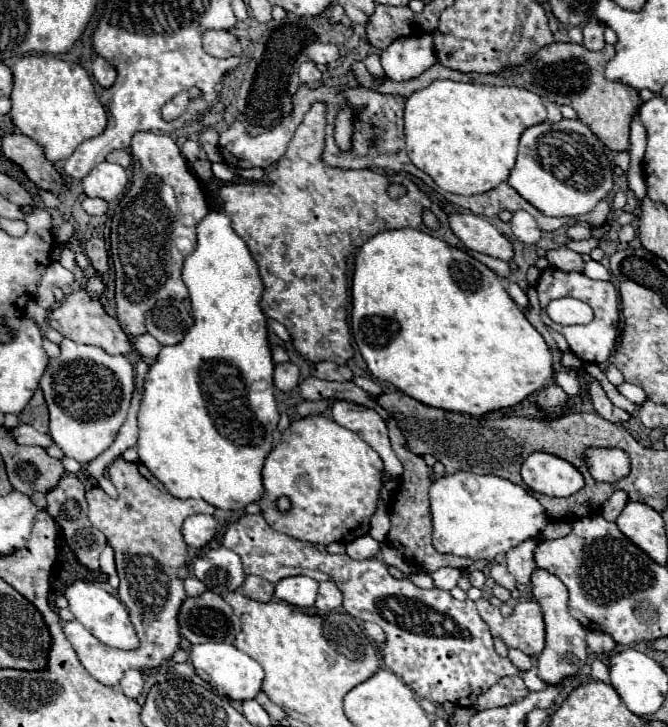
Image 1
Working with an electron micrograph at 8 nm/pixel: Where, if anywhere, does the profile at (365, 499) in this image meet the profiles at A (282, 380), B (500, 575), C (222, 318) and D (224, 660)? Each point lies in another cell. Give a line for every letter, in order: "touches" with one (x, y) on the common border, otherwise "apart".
A: apart
B: apart
C: touches (262, 469)
D: apart

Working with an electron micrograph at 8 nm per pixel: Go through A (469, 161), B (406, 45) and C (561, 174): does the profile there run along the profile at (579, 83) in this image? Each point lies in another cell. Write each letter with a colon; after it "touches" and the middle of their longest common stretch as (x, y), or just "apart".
A: touches (479, 83)
B: touches (410, 79)
C: touches (592, 132)

